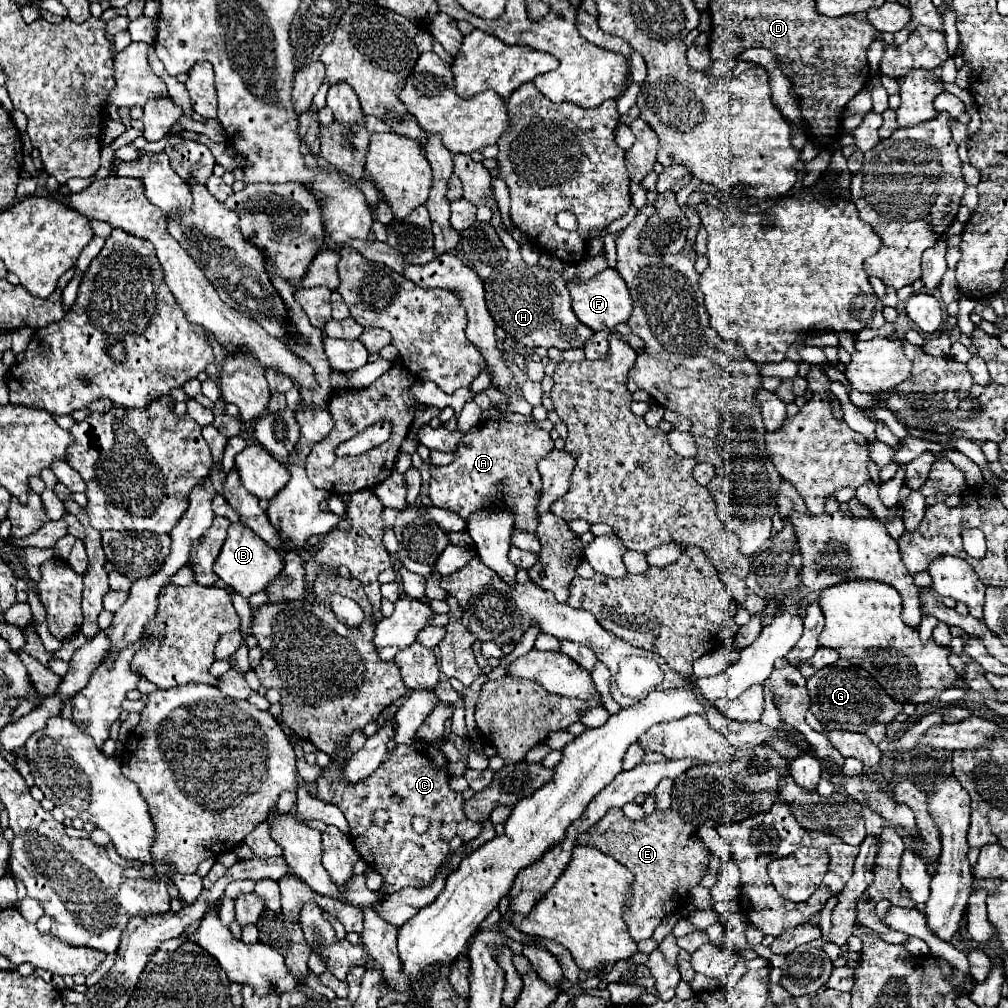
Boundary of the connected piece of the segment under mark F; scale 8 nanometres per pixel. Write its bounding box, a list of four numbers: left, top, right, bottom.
[567,267,633,331]

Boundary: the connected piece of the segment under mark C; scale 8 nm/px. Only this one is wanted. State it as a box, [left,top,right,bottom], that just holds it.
[317,741,465,893]

